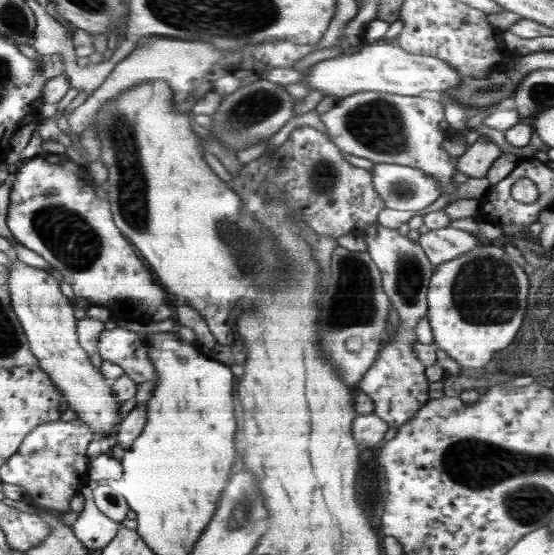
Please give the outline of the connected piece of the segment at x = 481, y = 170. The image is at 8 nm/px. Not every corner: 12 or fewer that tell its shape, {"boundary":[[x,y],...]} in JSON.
{"boundary":[[481,135],[456,159],[459,172],[485,178],[503,152]]}

